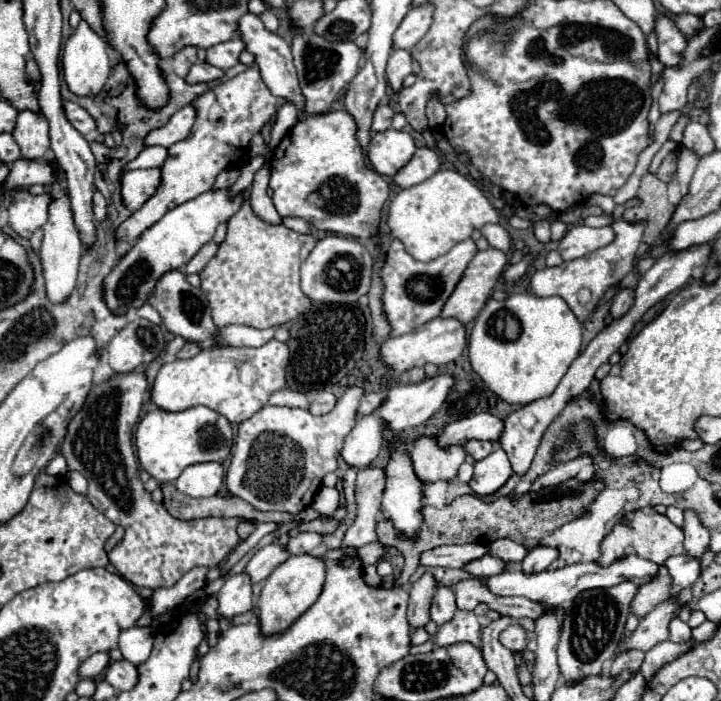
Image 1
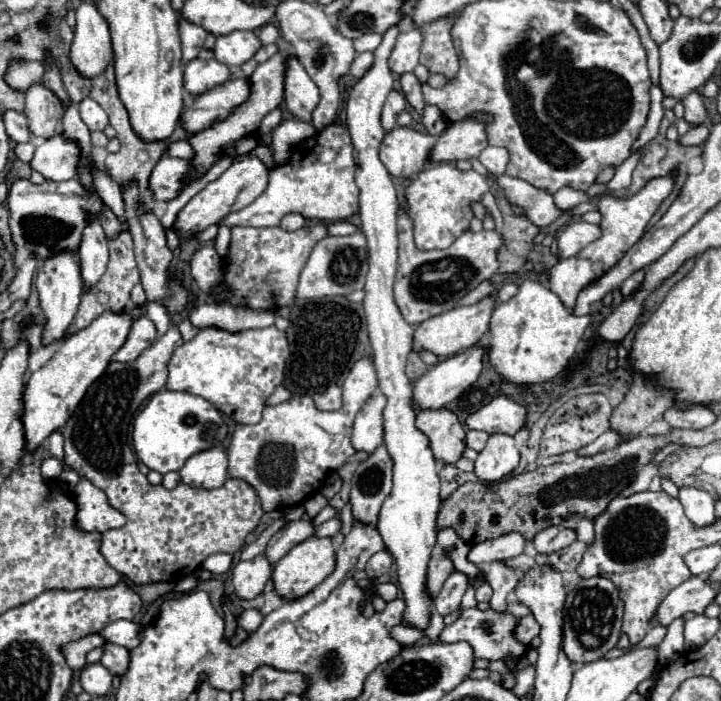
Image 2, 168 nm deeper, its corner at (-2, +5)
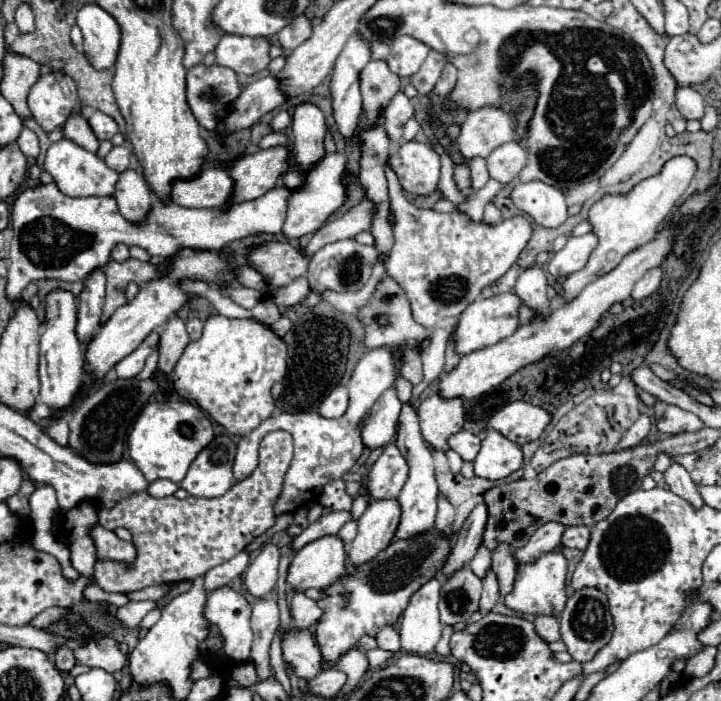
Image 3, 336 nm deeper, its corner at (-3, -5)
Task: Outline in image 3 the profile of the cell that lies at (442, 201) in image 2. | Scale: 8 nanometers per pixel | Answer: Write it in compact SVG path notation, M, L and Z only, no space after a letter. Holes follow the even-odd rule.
M475 157L469 161L469 167L471 167L471 179L473 179L473 187L475 189L481 189L487 179L489 179L489 171L487 171L487 163L483 157Z

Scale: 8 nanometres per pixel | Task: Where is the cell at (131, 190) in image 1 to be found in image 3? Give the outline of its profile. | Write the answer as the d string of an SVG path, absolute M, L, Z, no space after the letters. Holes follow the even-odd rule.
M205 167L191 181L175 181L171 199L181 207L223 207L231 199L233 187L227 169Z

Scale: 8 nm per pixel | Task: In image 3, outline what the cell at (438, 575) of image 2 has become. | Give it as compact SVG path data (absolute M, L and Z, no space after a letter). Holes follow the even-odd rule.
M481 501L471 515L467 517L467 521L463 523L463 527L457 533L457 539L453 543L451 555L443 567L443 575L451 575L457 569L463 569L475 555L477 547L483 541L483 531L487 525L487 505Z

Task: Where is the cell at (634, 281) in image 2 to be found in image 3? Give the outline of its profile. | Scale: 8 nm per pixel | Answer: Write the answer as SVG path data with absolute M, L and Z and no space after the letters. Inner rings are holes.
M655 267L655 269L647 271L647 273L635 283L631 297L633 297L635 301L649 297L653 291L657 291L657 287L659 287L659 283L661 283L661 277L663 277L663 269L661 269L661 267Z

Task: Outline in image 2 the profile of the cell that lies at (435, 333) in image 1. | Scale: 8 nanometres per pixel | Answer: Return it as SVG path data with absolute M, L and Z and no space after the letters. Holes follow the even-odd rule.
M486 297L476 305L468 305L468 307L454 307L446 313L440 313L438 317L430 317L422 323L416 325L414 329L414 351L432 351L438 357L450 357L454 353L460 353L462 349L472 347L474 343L478 343L482 339L482 335L488 333L488 321L494 309L494 299Z

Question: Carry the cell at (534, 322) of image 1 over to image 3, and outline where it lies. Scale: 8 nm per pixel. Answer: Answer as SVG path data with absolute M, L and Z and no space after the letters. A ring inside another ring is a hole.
M539 267L523 269L517 279L515 293L523 299L525 305L535 309L539 317L547 317L551 313L551 307L549 307L551 303L547 299L547 277L543 269Z

